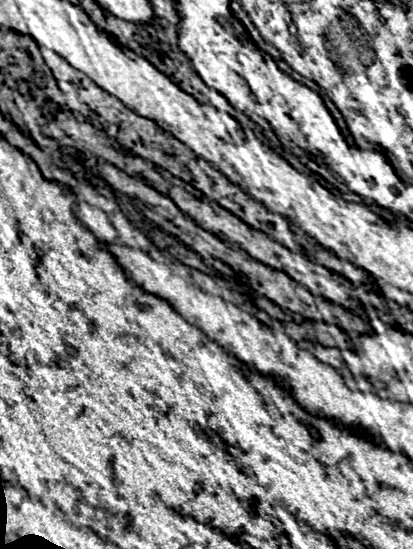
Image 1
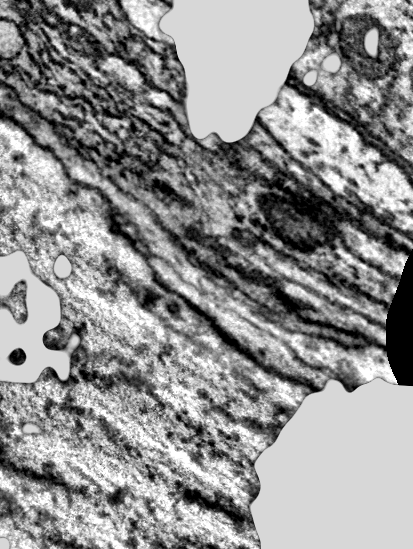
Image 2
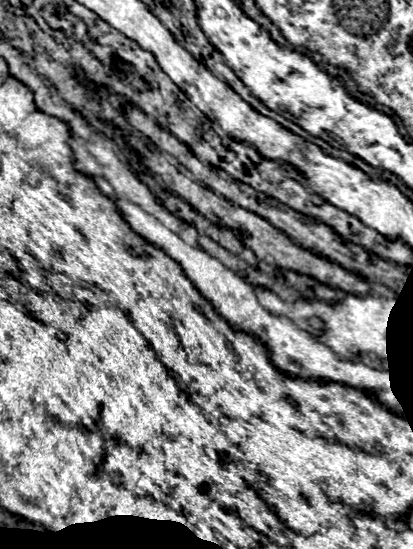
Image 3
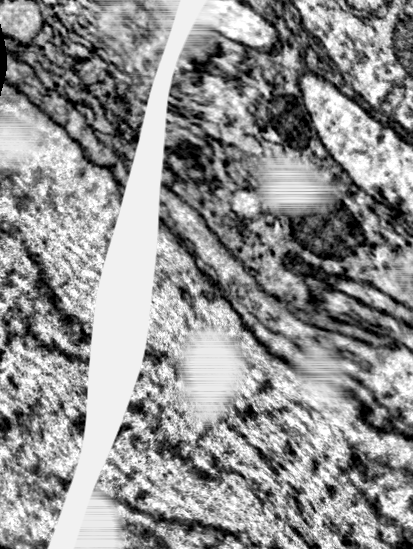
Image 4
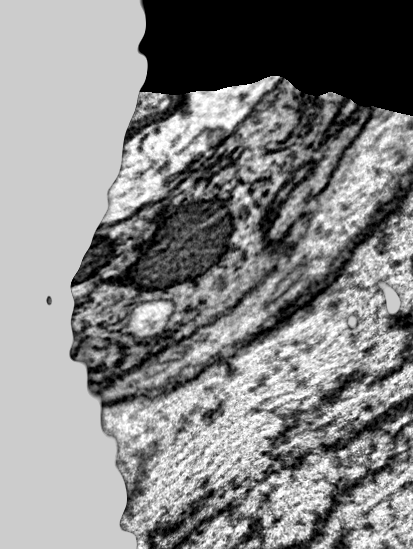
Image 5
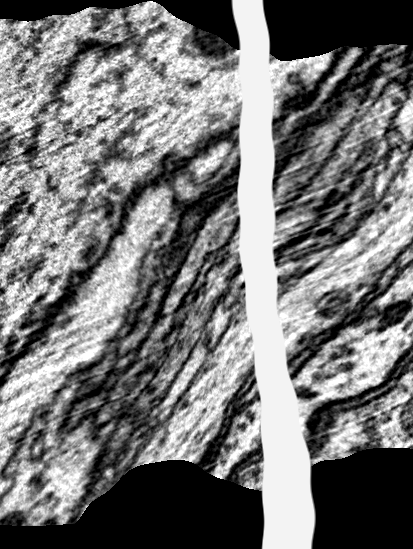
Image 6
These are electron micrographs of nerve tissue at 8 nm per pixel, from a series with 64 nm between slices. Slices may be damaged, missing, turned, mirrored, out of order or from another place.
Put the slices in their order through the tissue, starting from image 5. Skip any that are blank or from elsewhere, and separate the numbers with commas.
5, 4, 2, 3, 1, 6

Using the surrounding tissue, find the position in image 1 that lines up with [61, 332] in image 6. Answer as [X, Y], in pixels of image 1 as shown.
[267, 366]

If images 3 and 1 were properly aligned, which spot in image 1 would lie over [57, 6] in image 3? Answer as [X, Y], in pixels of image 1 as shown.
[58, 69]

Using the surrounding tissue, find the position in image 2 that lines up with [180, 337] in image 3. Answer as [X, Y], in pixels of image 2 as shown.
[207, 396]

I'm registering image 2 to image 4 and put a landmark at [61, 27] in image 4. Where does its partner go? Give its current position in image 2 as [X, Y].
[45, 42]

